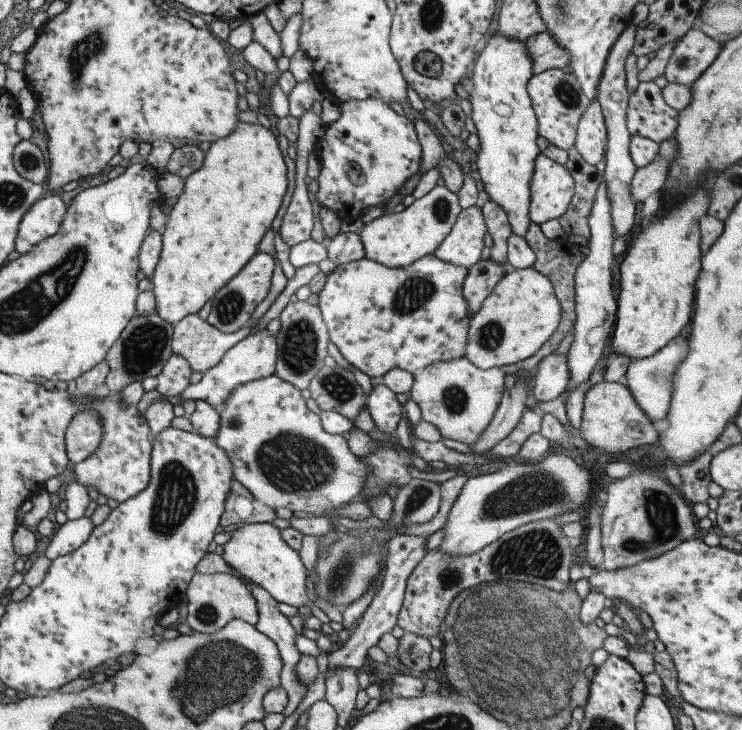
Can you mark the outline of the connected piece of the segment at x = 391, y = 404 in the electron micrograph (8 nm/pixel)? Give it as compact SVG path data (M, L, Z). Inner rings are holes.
M377 382L367 396L365 406L368 408L375 426L379 428L379 433L395 435L402 414L401 404L396 399L395 392Z

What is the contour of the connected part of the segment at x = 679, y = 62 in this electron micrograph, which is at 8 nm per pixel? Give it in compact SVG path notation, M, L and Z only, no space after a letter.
M690 29L678 42L671 52L664 76L669 83L691 85L716 60L722 44L709 37L702 29Z

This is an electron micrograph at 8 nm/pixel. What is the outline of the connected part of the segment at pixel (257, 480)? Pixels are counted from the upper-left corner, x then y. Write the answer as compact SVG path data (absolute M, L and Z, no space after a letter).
M270 375L263 379L258 379L249 383L242 383L229 394L220 415L220 426L215 436L215 443L218 448L224 450L229 456L233 468L233 478L245 486L260 504L266 504L270 508L288 508L292 512L302 510L302 512L312 512L316 516L321 516L327 511L333 512L352 501L361 498L361 493L365 488L368 475L373 472L373 468L362 458L357 457L348 447L348 440L344 435L333 435L324 430L321 418L318 414L310 411L306 405L306 400L300 391L288 381L282 380L279 376Z

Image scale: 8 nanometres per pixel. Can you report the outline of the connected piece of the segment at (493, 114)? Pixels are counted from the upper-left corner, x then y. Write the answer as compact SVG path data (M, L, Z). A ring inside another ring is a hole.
M496 33L490 40L483 43L479 55L473 64L470 78L474 83L472 97L471 118L477 128L480 140L480 151L477 152L477 164L482 179L483 188L489 194L490 200L497 202L506 212L512 233L525 237L531 220L529 217L530 206L530 179L534 168L534 159L540 154L536 145L537 118L531 103L527 84L533 74L533 58L525 41L507 37Z

